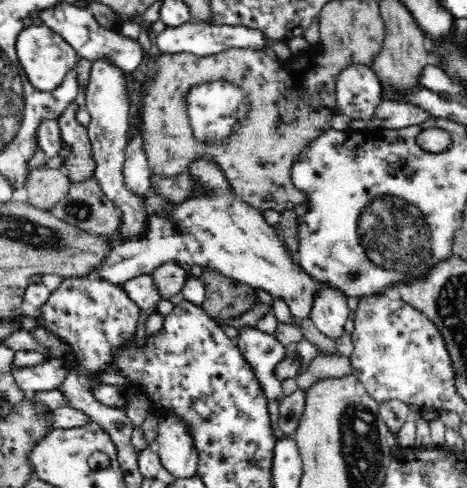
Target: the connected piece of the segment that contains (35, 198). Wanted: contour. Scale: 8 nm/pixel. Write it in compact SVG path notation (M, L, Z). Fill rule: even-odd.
M35 168L29 172L25 182L27 202L48 211L68 194L70 183L71 180L61 169Z

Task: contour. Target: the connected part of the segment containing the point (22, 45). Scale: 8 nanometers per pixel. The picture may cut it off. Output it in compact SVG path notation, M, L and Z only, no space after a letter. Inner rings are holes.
M44 24L24 27L17 36L15 51L30 84L42 92L52 92L59 87L64 77L80 62L74 48L60 34Z

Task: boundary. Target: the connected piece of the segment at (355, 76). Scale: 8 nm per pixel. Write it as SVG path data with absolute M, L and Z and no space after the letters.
M364 65L346 66L336 80L337 108L348 121L369 120L374 116L374 108L383 101L382 81L372 68Z

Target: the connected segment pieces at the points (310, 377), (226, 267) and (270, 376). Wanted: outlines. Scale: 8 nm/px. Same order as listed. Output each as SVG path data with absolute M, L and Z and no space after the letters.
M320 353L311 359L304 373L295 376L295 380L299 388L306 391L322 378L340 378L346 374L352 374L352 365L348 357Z
M200 156L188 166L188 175L192 175L198 183L198 192L194 196L188 196L188 200L182 200L178 204L168 204L166 214L148 213L148 224L146 232L128 242L117 242L113 244L106 260L94 268L93 278L99 278L122 287L128 280L141 276L142 274L152 275L152 272L166 263L186 263L197 265L202 269L214 269L220 275L234 280L238 285L246 284L247 288L264 290L272 297L286 301L290 307L291 316L299 327L304 318L309 318L318 292L324 289L334 288L328 282L313 280L308 272L292 258L290 252L284 247L284 241L279 230L266 223L263 213L246 203L230 186L228 179L223 175L219 166L207 158Z
M248 326L240 329L239 335L234 340L252 367L268 403L272 400L280 402L280 398L284 399L281 380L276 377L275 369L288 354L287 347L280 344L274 335L265 334L257 328Z

